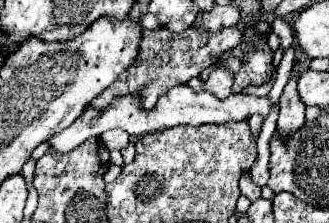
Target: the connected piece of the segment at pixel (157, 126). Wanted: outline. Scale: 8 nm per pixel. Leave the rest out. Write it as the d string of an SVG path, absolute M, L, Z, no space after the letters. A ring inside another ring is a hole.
M182 84L182 86L174 86L170 88L166 94L162 94L156 102L156 106L152 110L144 110L142 102L140 102L140 94L128 94L128 96L120 96L114 98L110 106L106 106L104 110L96 110L96 108L86 108L82 116L78 116L78 120L74 124L70 124L66 130L62 130L60 134L52 136L48 142L52 146L52 150L56 152L70 152L74 148L78 148L82 142L86 142L92 136L102 136L106 130L112 128L120 128L124 132L128 132L132 138L136 136L144 136L150 132L158 132L158 130L166 130L166 128L174 128L180 124L190 124L190 126L202 126L202 124L226 124L232 120L246 120L252 114L262 114L268 116L270 112L270 100L268 98L258 98L258 96L250 96L250 94L232 94L230 98L216 98L210 92L194 92L190 86Z

